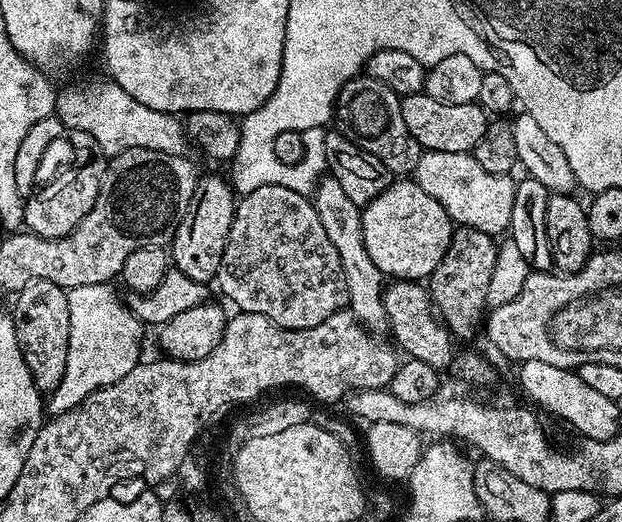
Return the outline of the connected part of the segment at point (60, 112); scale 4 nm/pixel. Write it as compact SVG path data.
M110 80L89 86L60 89L55 98L55 115L68 131L84 130L92 134L99 152L113 157L126 149L153 149L182 155L187 147L184 123L174 114L152 110Z

